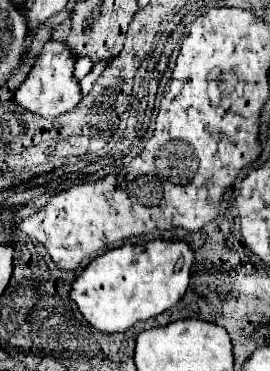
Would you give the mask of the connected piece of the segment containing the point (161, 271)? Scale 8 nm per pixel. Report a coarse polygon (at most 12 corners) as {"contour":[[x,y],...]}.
{"contour":[[179,240],[113,248],[69,296],[101,332],[183,298],[195,252]]}

